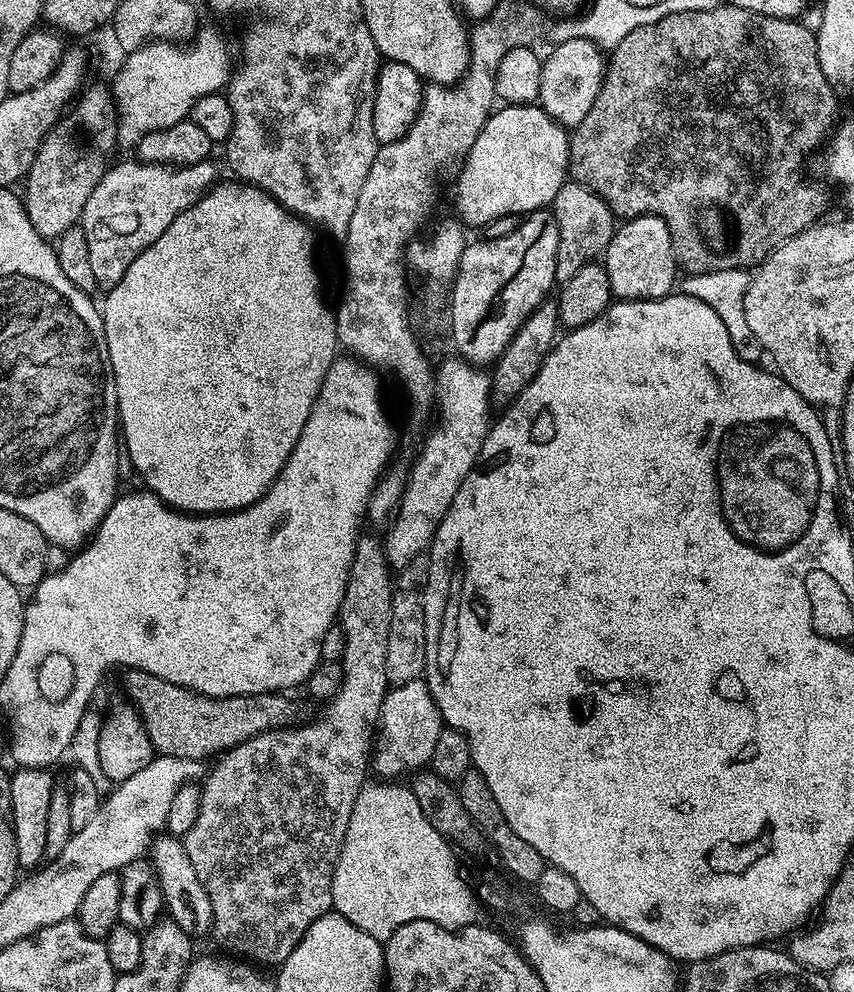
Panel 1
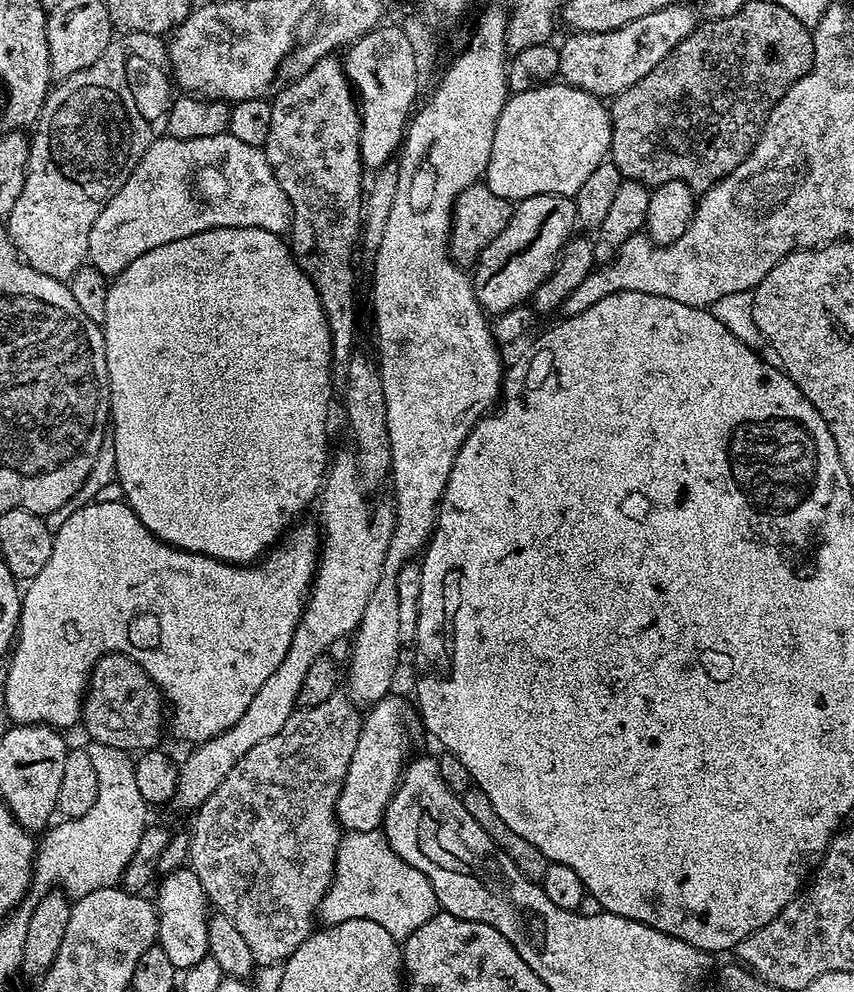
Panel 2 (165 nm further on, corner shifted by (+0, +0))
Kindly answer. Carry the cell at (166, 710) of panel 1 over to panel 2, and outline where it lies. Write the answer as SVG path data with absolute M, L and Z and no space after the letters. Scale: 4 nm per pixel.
M111 652L92 667L88 690L84 693L83 724L95 743L121 748L129 754L155 749L164 728L166 732L164 693L139 662L120 652Z

